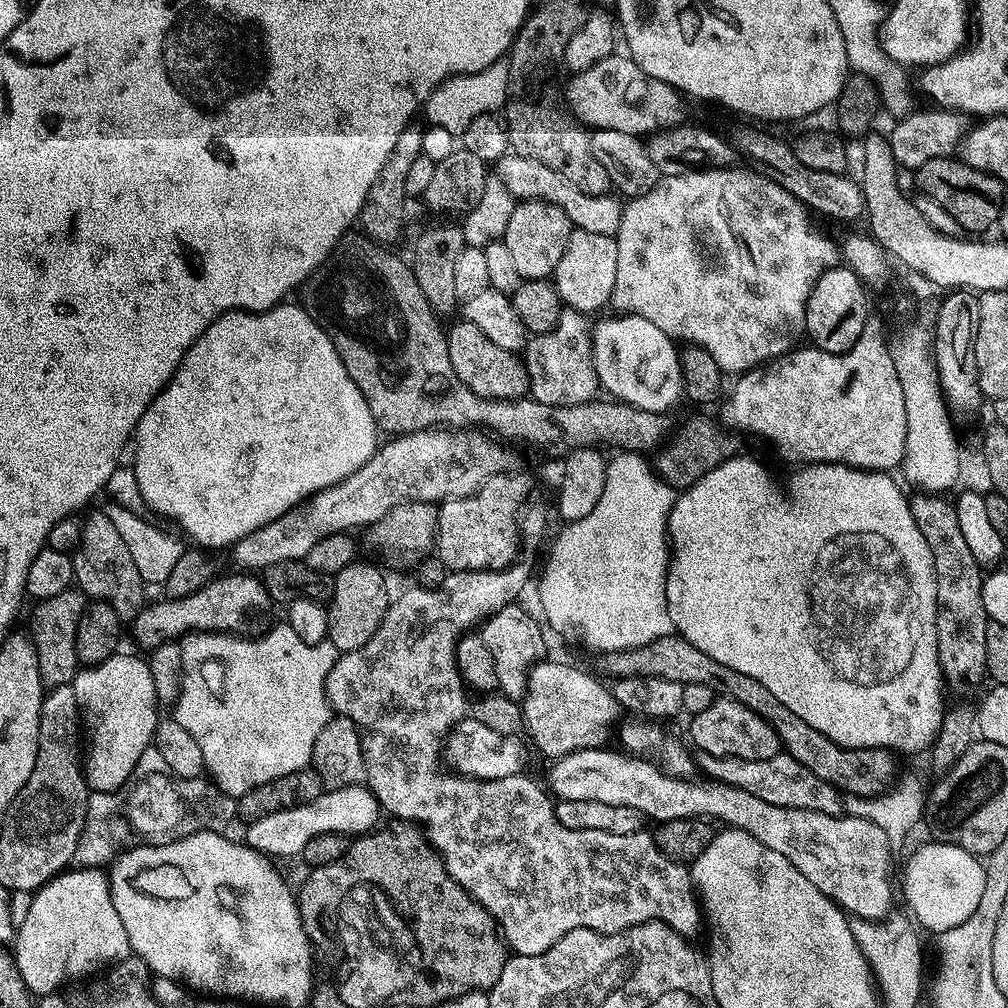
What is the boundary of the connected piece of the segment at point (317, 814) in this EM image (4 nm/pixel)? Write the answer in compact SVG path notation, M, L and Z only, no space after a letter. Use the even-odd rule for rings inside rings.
M336 786L320 793L314 802L303 804L290 810L278 810L262 818L251 821L242 836L243 843L251 848L258 848L265 855L299 857L310 838L318 834L337 832L345 838L356 838L367 834L381 823L382 807L372 789L367 786ZM361 787L361 788L360 788ZM332 791L332 792L331 792ZM377 823L377 824L376 824Z

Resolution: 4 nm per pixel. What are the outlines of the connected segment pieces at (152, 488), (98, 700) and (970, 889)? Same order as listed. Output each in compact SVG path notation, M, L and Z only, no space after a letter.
M281 302L275 308L264 312L249 310L233 310L219 316L186 350L178 370L170 378L170 382L150 402L146 414L136 424L134 445L136 444L136 461L134 467L138 478L138 490L142 490L142 498L146 498L149 509L160 516L169 516L180 523L180 528L188 536L197 540L199 547L224 548L236 543L246 534L274 522L282 514L286 514L297 504L305 503L309 498L335 484L341 484L350 474L354 474L368 459L376 453L378 447L378 429L374 414L370 414L370 406L358 386L354 386L354 378L346 370L342 358L336 349L335 339L320 327L307 307L299 308L296 304Z
M117 654L100 664L81 667L71 685L86 729L84 778L93 792L116 792L134 773L134 766L142 764L144 751L149 751L156 735L158 701L150 666L143 655Z
M931 843L914 849L904 864L904 900L921 929L929 928L933 934L939 934L962 926L974 914L982 899L984 865L956 844Z

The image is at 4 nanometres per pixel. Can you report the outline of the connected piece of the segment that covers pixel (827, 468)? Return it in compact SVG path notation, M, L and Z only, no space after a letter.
M737 454L731 460L722 462L714 470L710 470L710 474L703 476L697 484L691 484L677 495L676 505L673 506L672 513L669 516L669 535L672 549L668 561L668 575L664 578L664 593L666 594L668 613L672 619L673 629L690 642L694 642L694 646L698 646L698 650L706 650L706 654L710 654L710 658L722 662L722 666L730 666L734 670L762 682L762 686L766 686L766 690L770 690L770 694L774 694L774 698L778 698L778 702L782 702L782 706L786 706L786 710L798 714L798 718L802 718L802 722L806 722L806 726L814 726L814 730L826 734L826 738L830 738L836 744L841 744L843 748L883 748L896 754L899 754L899 752L920 752L923 748L925 750L931 749L933 741L940 732L940 727L943 726L946 713L946 705L944 706L944 684L946 685L946 680L940 669L938 642L936 641L936 571L934 570L934 558L930 554L930 546L926 546L926 538L922 538L922 530L918 530L918 522L914 522L909 497L907 495L904 497L903 490L888 477L891 475L887 471L851 468L848 464L806 464L797 467L797 472L790 473L785 478L784 485L779 488L776 485L775 478L758 461L751 460L750 457L744 455Z

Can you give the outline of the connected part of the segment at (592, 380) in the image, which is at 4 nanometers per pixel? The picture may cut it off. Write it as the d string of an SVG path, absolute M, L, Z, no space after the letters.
M565 311L555 328L539 337L540 357L530 364L531 375L540 376L540 384L533 383L530 388L531 395L539 404L584 404L597 395L598 381L592 356L593 329L588 320L585 313Z

